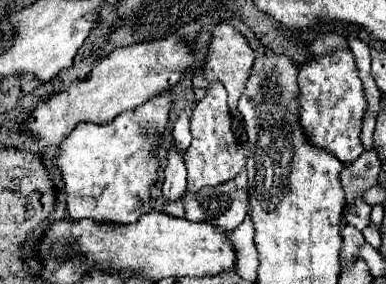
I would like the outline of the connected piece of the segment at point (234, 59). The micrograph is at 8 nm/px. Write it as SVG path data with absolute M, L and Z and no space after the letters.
M220 23L214 29L214 37L210 43L210 53L208 53L208 61L204 65L202 71L196 71L194 75L194 87L210 87L212 83L222 83L224 89L228 91L228 101L230 101L230 109L236 109L238 99L242 97L244 89L246 89L246 79L250 75L254 63L254 51L250 49L246 37L242 33L238 33L232 25L228 23Z

